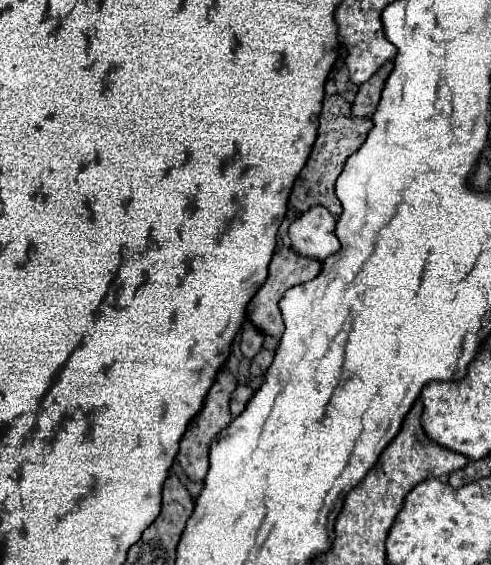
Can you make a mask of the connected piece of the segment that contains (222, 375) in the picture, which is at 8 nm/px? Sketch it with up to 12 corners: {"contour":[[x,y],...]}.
{"contour":[[221,369],[177,455],[193,481],[209,469],[209,443],[231,423],[237,379]]}

